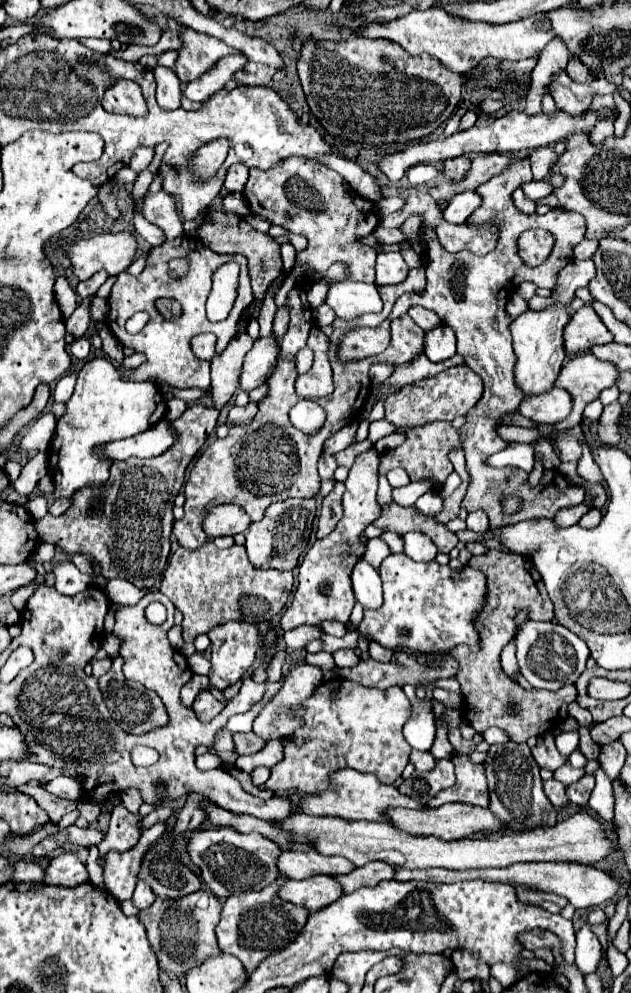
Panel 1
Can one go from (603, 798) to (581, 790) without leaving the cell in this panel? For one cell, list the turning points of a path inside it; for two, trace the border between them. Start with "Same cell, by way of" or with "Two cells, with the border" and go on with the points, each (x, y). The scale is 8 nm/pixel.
Two cells, with the border (588, 804), (591, 793), (593, 792), (593, 789), (596, 785), (594, 775)

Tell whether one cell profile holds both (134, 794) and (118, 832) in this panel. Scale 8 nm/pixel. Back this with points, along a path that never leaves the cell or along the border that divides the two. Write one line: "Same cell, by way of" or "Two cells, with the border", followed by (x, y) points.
Two cells, with the border (118, 794), (124, 806), (130, 812), (139, 812)

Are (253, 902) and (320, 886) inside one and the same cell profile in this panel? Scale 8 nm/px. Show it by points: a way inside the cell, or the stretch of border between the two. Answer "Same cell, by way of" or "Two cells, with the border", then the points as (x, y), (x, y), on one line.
Two cells, with the border (288, 878), (288, 882), (286, 882), (279, 891), (281, 899), (294, 903), (295, 905), (300, 906), (300, 908), (305, 908), (310, 916)

